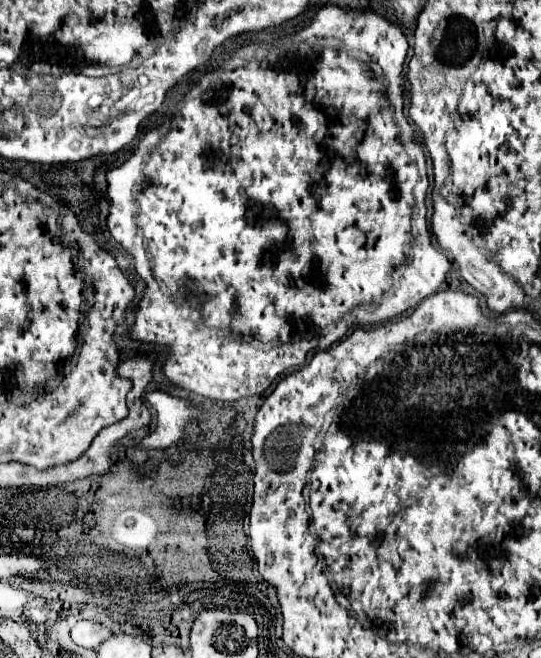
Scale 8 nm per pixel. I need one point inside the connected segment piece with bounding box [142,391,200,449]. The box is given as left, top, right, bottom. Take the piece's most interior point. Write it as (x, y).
(173, 413)

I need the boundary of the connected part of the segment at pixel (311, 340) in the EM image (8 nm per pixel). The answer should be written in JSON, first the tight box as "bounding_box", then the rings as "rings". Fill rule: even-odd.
{"bounding_box":[106,5,450,401],"rings":[[[326,5],[316,13],[316,17],[308,27],[304,27],[294,35],[278,39],[276,51],[246,49],[248,57],[244,57],[244,49],[240,49],[238,59],[244,59],[242,63],[236,63],[234,69],[224,67],[216,77],[206,77],[206,83],[196,85],[186,95],[180,111],[174,115],[170,129],[166,131],[166,137],[162,137],[162,141],[159,140],[158,133],[146,133],[140,140],[138,149],[126,163],[108,171],[106,175],[110,197],[110,215],[106,221],[108,231],[122,247],[126,245],[126,249],[132,253],[136,261],[136,273],[146,281],[146,293],[136,309],[136,323],[132,329],[132,337],[146,343],[160,343],[164,347],[170,345],[170,357],[164,365],[164,373],[170,381],[214,401],[238,401],[242,397],[266,391],[276,377],[290,373],[294,367],[302,367],[308,351],[326,349],[330,347],[330,343],[346,335],[348,329],[344,329],[344,321],[346,323],[352,321],[350,311],[354,307],[362,307],[360,323],[362,321],[378,323],[414,309],[420,301],[436,293],[436,289],[440,287],[450,269],[450,261],[444,255],[444,251],[434,249],[430,245],[426,205],[424,205],[428,189],[426,157],[418,135],[414,133],[414,129],[410,127],[410,123],[404,119],[402,113],[404,111],[402,71],[406,51],[408,51],[408,39],[404,37],[398,25],[386,21],[380,15],[374,15],[372,11],[352,13],[340,9],[338,5]],[[206,133],[210,133],[210,157],[206,157]],[[148,269],[152,271],[154,277],[152,285],[146,277]]]}

